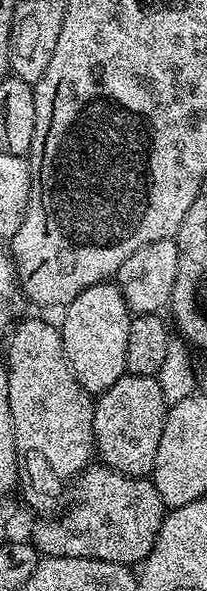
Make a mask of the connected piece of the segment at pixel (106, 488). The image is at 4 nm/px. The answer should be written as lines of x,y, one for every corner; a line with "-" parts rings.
90,463
79,478
81,501
62,517
45,519
31,536
38,554
45,557
82,557
116,565
140,566
157,538
167,507
159,499
152,480
124,477
100,463

